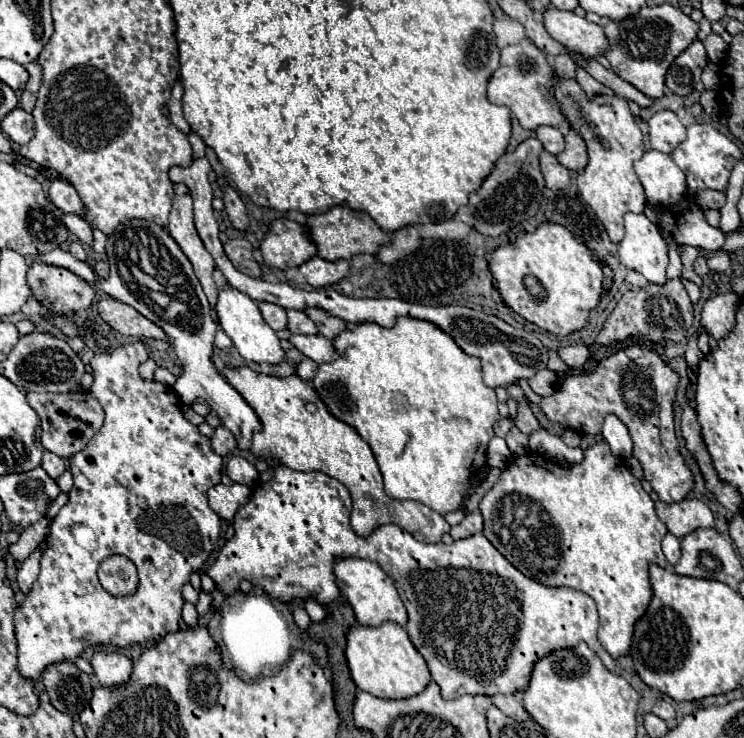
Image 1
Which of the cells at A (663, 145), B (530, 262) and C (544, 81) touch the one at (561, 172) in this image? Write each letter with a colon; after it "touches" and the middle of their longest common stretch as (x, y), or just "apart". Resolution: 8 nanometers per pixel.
A: apart
B: apart
C: apart

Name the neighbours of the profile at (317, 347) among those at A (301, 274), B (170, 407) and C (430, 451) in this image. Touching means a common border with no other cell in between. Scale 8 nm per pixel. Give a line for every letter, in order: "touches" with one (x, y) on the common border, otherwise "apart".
A: apart
B: apart
C: touches (331, 359)

